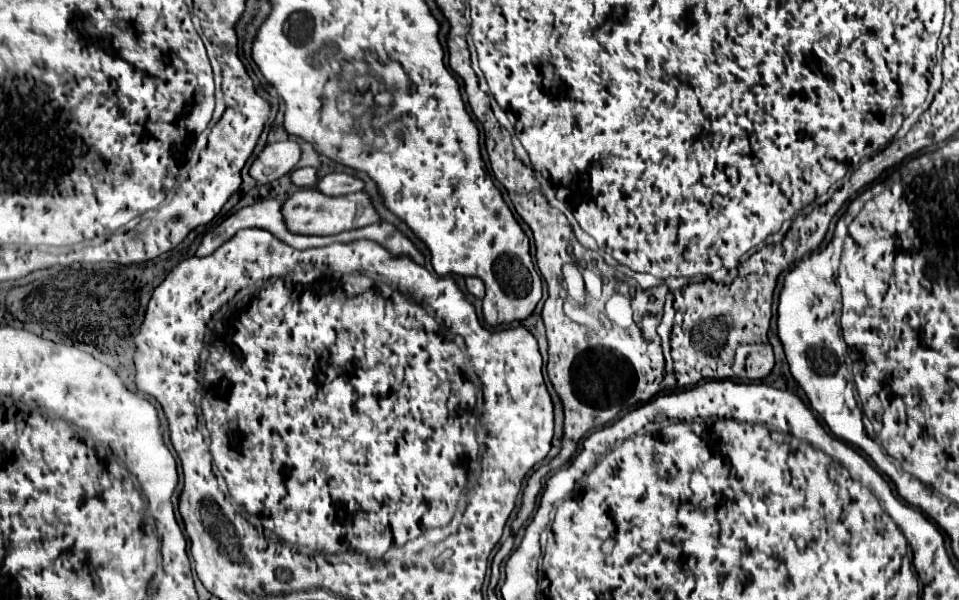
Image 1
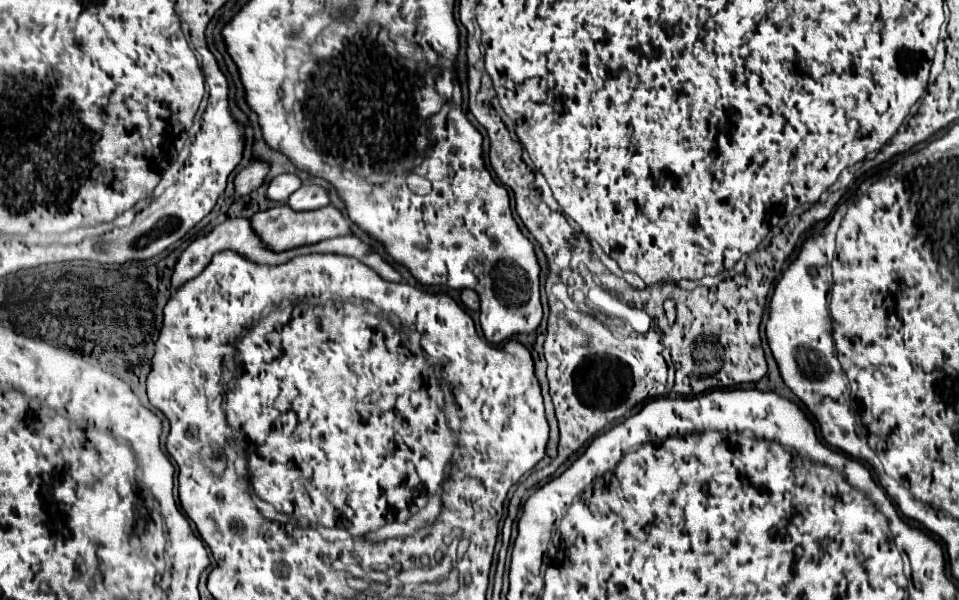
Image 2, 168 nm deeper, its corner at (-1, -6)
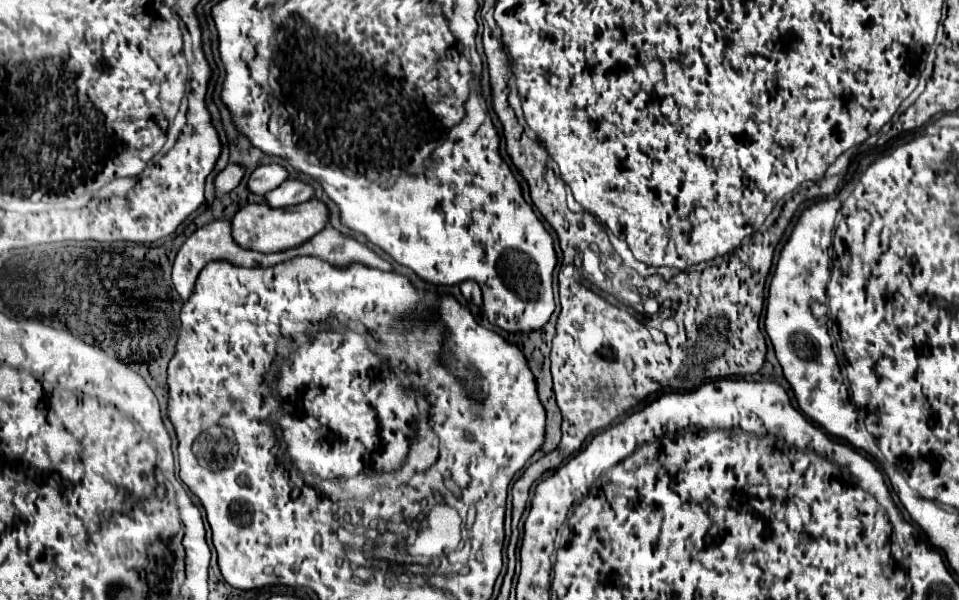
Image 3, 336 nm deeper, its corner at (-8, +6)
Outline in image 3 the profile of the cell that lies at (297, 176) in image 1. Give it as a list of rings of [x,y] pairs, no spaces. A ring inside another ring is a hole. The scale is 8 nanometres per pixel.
[[[268,164],[268,166],[258,166],[250,178],[248,178],[248,190],[254,194],[264,194],[272,188],[276,188],[276,184],[282,184],[288,178],[288,172],[284,166],[280,164]]]

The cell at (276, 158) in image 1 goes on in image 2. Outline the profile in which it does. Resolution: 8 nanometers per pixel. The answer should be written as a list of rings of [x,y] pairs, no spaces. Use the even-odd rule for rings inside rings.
[[[253,160],[247,168],[243,168],[237,176],[235,176],[235,192],[245,196],[251,194],[255,188],[259,188],[265,182],[265,176],[269,174],[271,166],[265,160]]]

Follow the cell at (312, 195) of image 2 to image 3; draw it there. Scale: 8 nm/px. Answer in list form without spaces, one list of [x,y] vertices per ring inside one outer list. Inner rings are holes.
[[[284,180],[278,188],[264,194],[264,202],[270,208],[286,208],[286,206],[296,206],[310,200],[312,194],[314,192],[308,184],[298,180]]]

